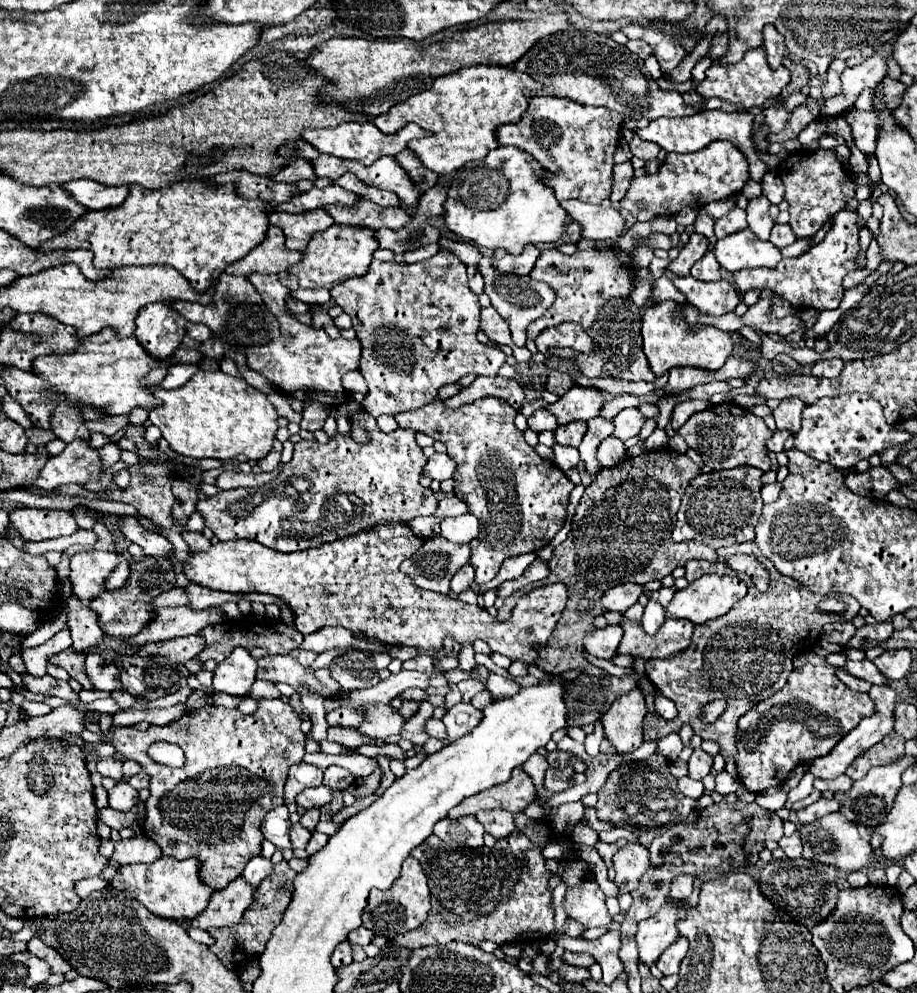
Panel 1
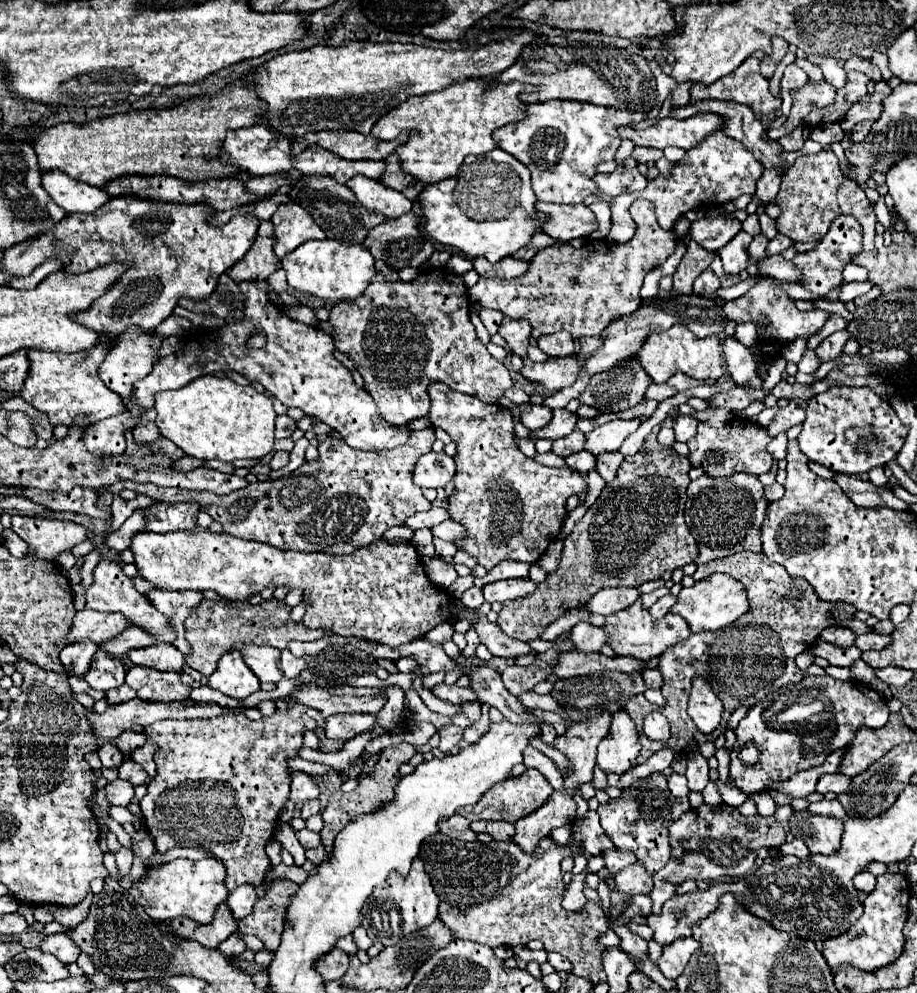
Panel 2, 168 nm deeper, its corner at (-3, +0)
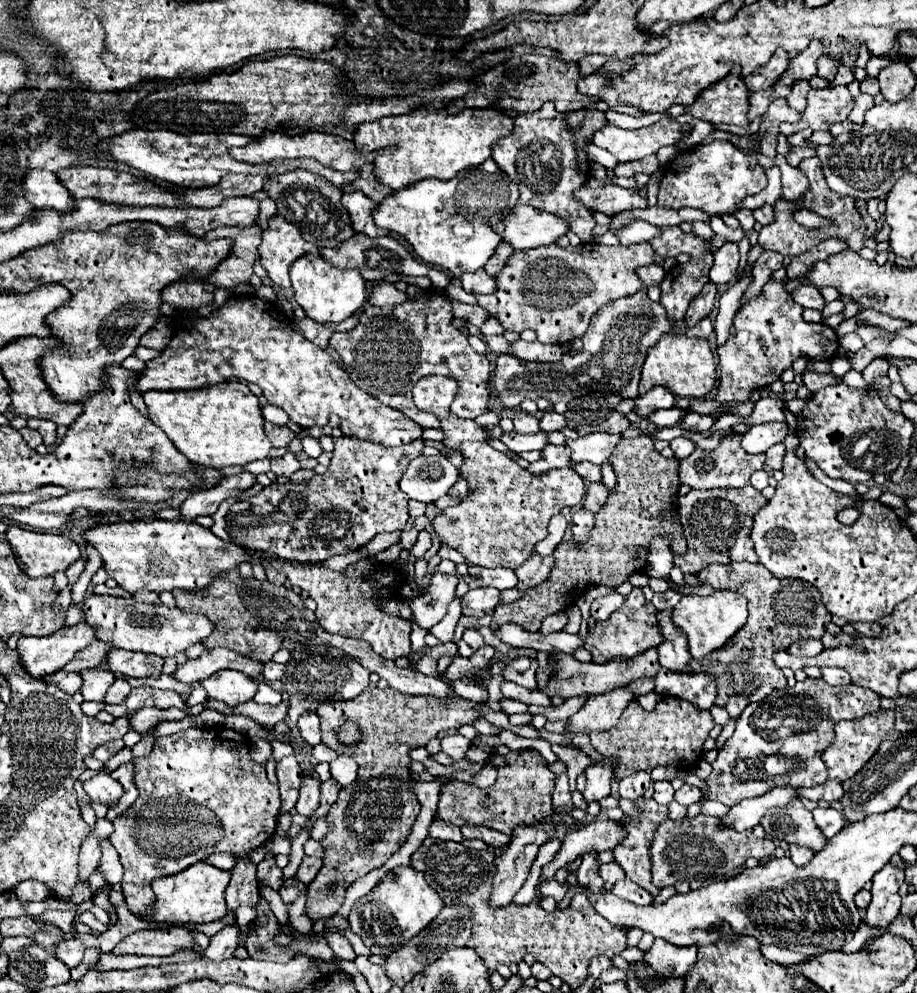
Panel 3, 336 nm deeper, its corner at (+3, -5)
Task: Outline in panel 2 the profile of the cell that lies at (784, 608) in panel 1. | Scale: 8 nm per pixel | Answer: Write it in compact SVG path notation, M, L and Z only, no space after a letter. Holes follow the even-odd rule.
M743 551L731 557L709 561L697 567L693 579L699 581L713 573L727 573L739 579L749 593L751 609L743 615L743 621L739 621L739 625L725 627L715 633L711 631L693 633L689 639L683 639L681 643L669 647L669 651L661 655L661 663L659 663L659 671L663 673L661 691L667 697L667 703L663 707L649 703L643 695L633 695L629 703L625 703L623 709L635 721L637 731L641 735L641 745L643 745L637 757L637 765L645 763L653 753L665 749L665 743L649 741L641 731L643 717L651 711L663 713L671 723L671 739L667 741L667 745L675 751L675 755L683 751L683 743L689 743L689 741L701 743L705 739L707 741L715 739L717 731L711 735L699 733L697 725L687 715L687 701L692 689L693 675L703 675L711 683L715 695L723 701L723 713L733 713L739 705L751 707L755 705L755 697L763 699L767 693L803 679L803 673L795 665L795 655L813 647L821 631L829 627L829 621L827 621L829 613L837 621L851 619L855 613L851 605L833 605L833 603L821 601L805 579L791 577L781 565L773 563L763 553Z

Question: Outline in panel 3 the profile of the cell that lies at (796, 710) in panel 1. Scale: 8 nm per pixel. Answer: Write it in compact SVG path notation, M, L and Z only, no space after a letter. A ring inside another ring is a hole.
M807 678L805 682L797 682L793 688L783 688L783 690L773 690L771 694L767 694L761 702L753 702L749 704L743 714L737 718L737 728L733 732L733 736L725 742L725 746L719 750L717 760L713 762L713 772L707 778L707 786L709 786L709 798L711 800L719 800L727 806L739 804L745 798L755 798L755 796L763 796L763 792L769 792L771 788L777 786L815 786L827 780L827 766L821 760L823 750L835 740L835 724L841 720L857 720L863 718L867 714L875 714L881 710L879 706L881 696L869 688L861 688L855 684L847 684L847 686L831 686L823 680L817 678ZM767 756L783 756L783 758L799 758L801 766L799 770L791 770L787 774L781 776L771 776L767 772L751 772L749 768L739 770L739 764L745 760L763 760Z

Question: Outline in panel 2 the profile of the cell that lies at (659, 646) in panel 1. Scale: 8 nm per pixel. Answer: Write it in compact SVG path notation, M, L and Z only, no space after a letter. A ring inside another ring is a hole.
M633 603L633 607L627 607L625 611L617 611L609 617L605 617L605 625L603 629L607 631L607 645L615 651L615 655L627 655L627 657L635 657L641 661L649 661L657 655L661 655L667 647L687 639L691 635L689 625L685 623L683 617L679 615L665 615L663 619L653 619L649 617L649 611L639 603Z

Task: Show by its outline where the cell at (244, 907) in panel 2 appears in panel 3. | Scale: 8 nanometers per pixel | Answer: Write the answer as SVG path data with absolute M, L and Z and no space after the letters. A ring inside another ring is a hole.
M227 924L211 938L203 956L211 960L225 960L233 956L237 946L239 946L239 924Z

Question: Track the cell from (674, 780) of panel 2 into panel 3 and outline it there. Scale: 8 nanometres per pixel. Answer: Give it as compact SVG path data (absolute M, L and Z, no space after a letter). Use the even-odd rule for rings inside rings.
M655 782L655 794L653 798L659 802L659 804L671 804L675 800L675 790L671 786L671 782Z

